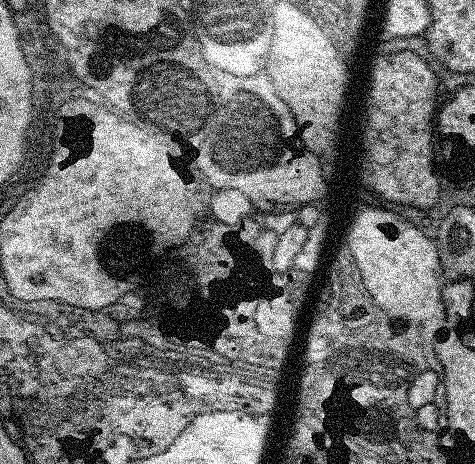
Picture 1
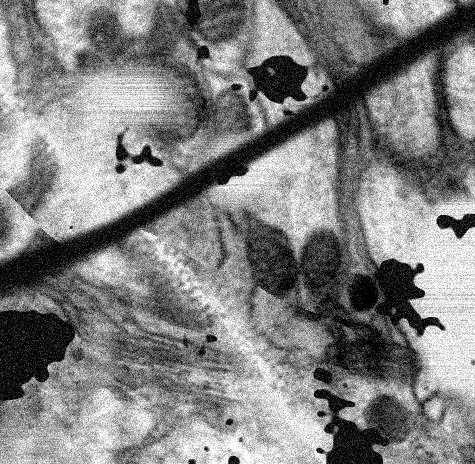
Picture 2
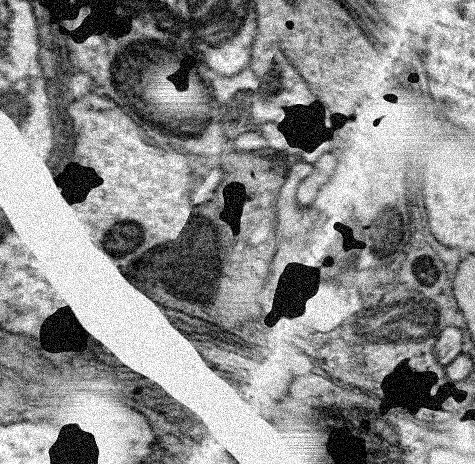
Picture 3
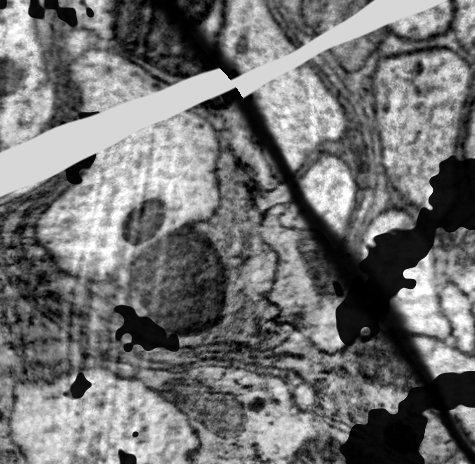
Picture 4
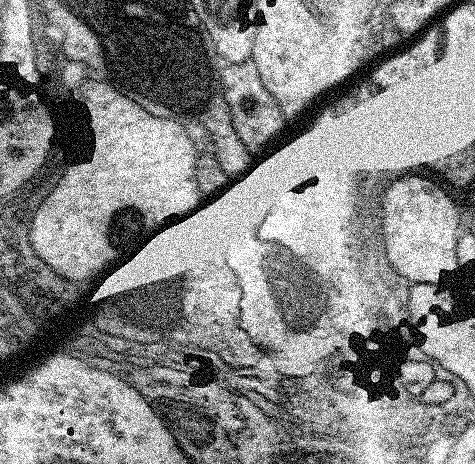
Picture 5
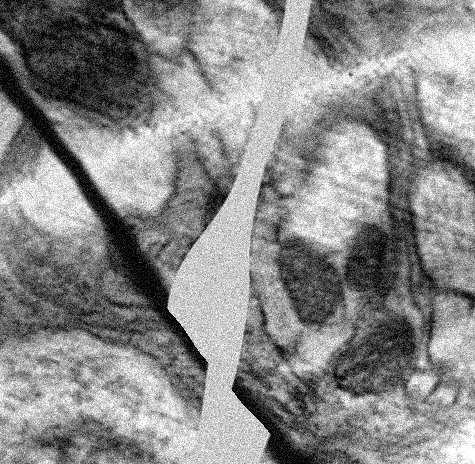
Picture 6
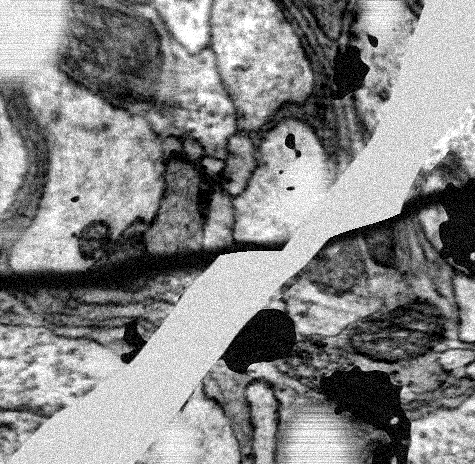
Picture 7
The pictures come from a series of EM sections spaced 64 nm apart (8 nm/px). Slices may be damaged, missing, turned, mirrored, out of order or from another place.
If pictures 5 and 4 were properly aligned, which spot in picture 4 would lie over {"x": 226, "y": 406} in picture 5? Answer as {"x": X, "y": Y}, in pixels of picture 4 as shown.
{"x": 255, "y": 390}

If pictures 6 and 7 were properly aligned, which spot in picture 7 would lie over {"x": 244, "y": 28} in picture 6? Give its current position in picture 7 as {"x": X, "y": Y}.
{"x": 255, "y": 29}

